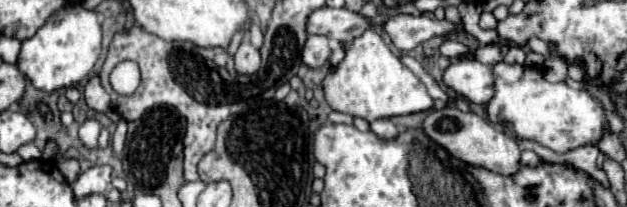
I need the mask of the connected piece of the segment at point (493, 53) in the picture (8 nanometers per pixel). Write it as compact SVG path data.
M485 45L485 47L479 47L479 49L473 49L471 51L473 59L485 63L485 65L495 65L499 61L503 61L503 55L501 55L501 49L497 45Z

